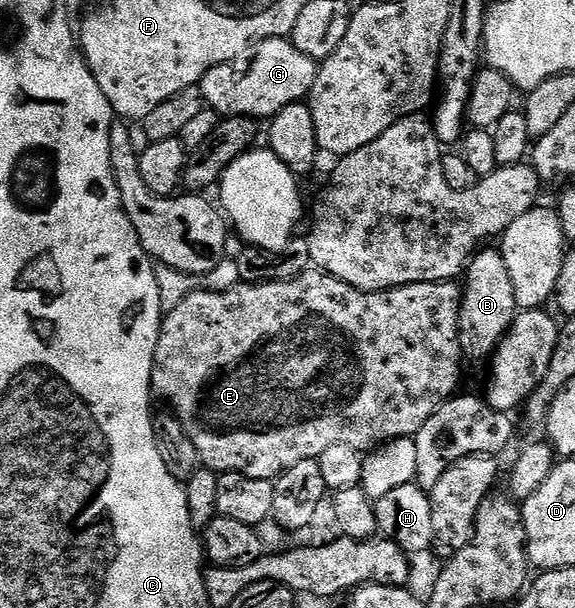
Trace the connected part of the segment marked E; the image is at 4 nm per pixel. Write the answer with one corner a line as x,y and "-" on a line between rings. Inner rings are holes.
308,268
304,274
297,276
293,280
285,280
284,282
262,282
261,284
253,284
252,282
240,282
239,285
229,288
225,292
213,292
212,290
194,290
189,296
185,296
185,300
181,300
181,304
177,304
177,308
166,311
163,319
163,326
159,330
159,339
157,340
157,352
153,356
153,372
151,373
151,388
156,399
164,398
168,402
170,413
175,415
177,420
181,420
181,428
185,428
185,432
189,436
189,440
193,440
193,448
197,448
199,453
199,461
206,469
213,470
219,474
244,474
250,478
269,478
276,479
280,474
286,472
289,468
293,468
293,464
301,464
301,460
309,460
310,458
319,458
321,452
333,448
333,444
346,444
349,448
357,448
360,452
370,452
376,446
383,445
384,442
392,442
395,438
410,438
421,428
421,424
425,424
425,420
429,420
429,416
433,416
433,412
437,412
437,408
441,408
443,402
449,401
451,397
460,389
459,386
459,369
465,366
463,350
459,347
459,303
461,301
461,286
458,281
450,282
426,282
425,284
409,284
401,288
393,288
392,290
382,290
381,292
365,292
353,288
349,284
345,284
341,280
337,280
333,276
324,274
318,268

